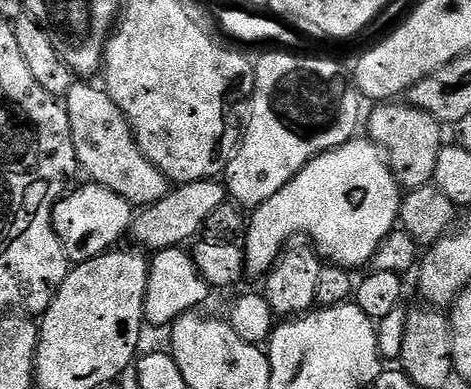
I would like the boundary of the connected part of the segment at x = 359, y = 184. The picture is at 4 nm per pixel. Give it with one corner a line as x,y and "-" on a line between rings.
370,138
350,139
345,145
321,153
316,159
309,161
309,165
305,165
305,169
301,169
301,173
297,173
297,177
293,177
293,181
289,181
285,189
281,189
281,193
273,193
269,201
250,212
247,233
241,243
247,262
246,274
266,276
279,258
279,252
294,240
291,239
294,235
304,235
307,238
304,240
309,241
319,258
328,264
348,269
363,266
366,268
377,253
381,241
390,231
396,230
400,202
401,188
391,172
386,154
380,151
379,146
372,143

